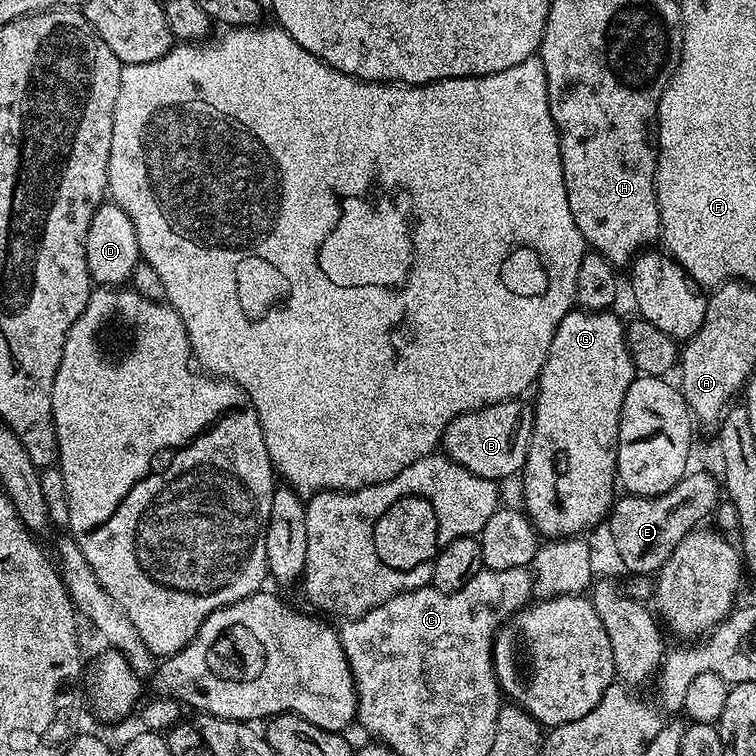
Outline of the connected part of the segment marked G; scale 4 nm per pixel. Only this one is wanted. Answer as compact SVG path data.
M573 310L562 318L558 330L554 334L554 342L550 342L550 350L546 354L546 362L540 371L540 378L534 385L536 392L536 404L532 408L532 437L530 438L530 450L526 454L526 462L522 469L524 476L524 504L523 511L526 513L537 533L544 538L576 538L587 528L592 528L596 523L603 521L609 515L614 503L612 487L617 487L618 477L616 474L616 447L618 446L618 430L620 429L620 411L622 402L626 398L626 390L634 378L632 359L628 353L628 344L624 340L625 321L615 316L615 311L585 312Z

